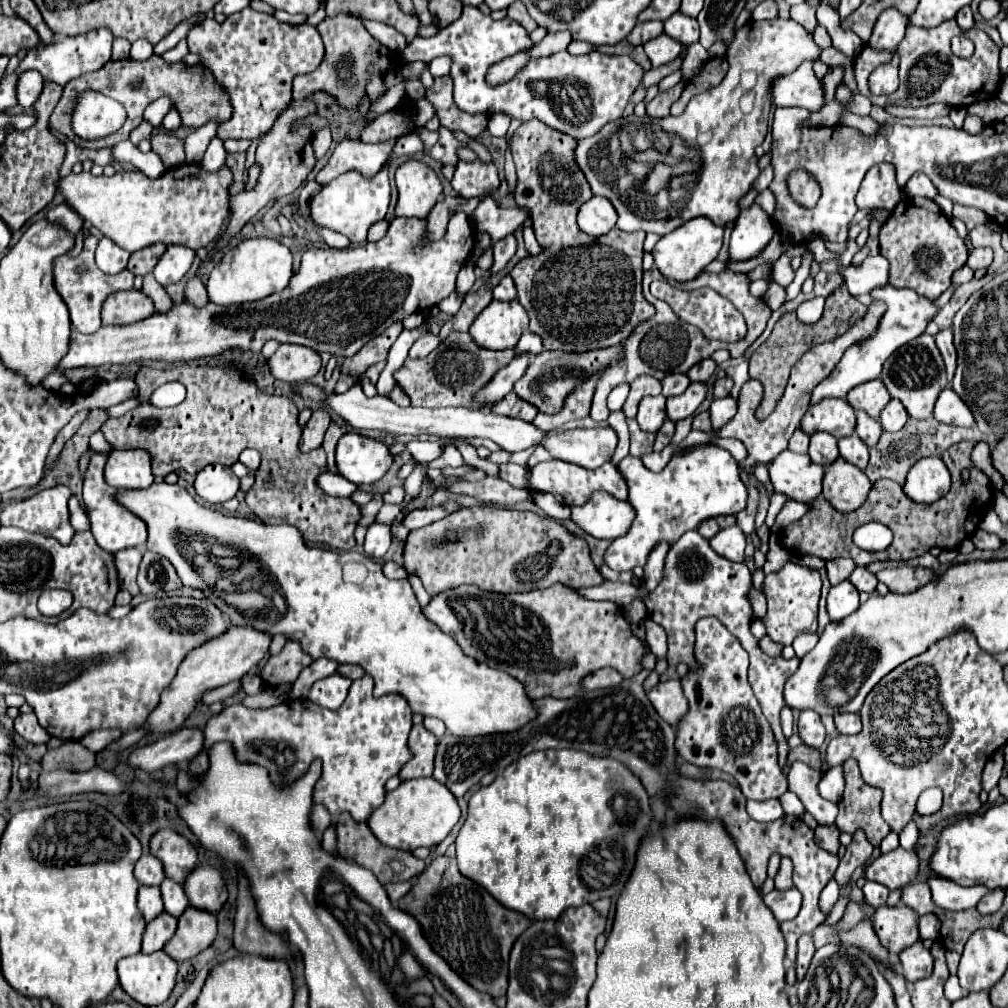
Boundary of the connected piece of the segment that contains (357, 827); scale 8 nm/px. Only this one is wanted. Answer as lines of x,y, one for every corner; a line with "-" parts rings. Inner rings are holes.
342,812
336,818
336,838
338,838
338,852
348,858
358,862
364,868
370,868
382,884
394,884
394,882
406,882
412,876
418,876
424,870
424,860
416,858
412,852
388,848
378,842
378,838
370,832
366,822
356,822
348,812

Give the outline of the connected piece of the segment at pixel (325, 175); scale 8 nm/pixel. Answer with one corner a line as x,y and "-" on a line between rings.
342,140
328,164
318,172
316,182
328,184
336,176
344,172
362,172
362,176
374,176
384,162
388,160
388,154
392,150
390,142
380,142
380,144
362,144
354,140

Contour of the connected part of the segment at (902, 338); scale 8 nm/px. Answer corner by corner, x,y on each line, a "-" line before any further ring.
886,286
886,288
876,288
872,292
874,298
878,300
884,300
886,302
886,314
884,314
884,320
880,322
880,328
876,330
876,334
866,340
864,344
858,344
858,346
850,346
846,350
846,354
842,356
842,360
838,362
838,366
834,368
834,372
822,380
822,384
818,384
810,396
810,406
818,404
822,398
830,396
830,398
846,398
846,394
862,384
862,382
868,382
868,380
876,380
880,378
880,372
882,372
882,364
886,362
886,358
896,350
900,348
902,344
914,340
916,336
920,336
926,328
926,324
932,320
932,316
938,312
938,308
932,304
932,300
926,300
922,296
918,296
916,292
912,290
898,290
894,286

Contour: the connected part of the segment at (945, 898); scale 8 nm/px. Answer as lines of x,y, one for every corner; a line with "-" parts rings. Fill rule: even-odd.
930,876
928,886
932,890
934,902
946,910
972,908
988,892
988,888
982,888
978,884
974,888
962,888
952,880
942,880
942,876

